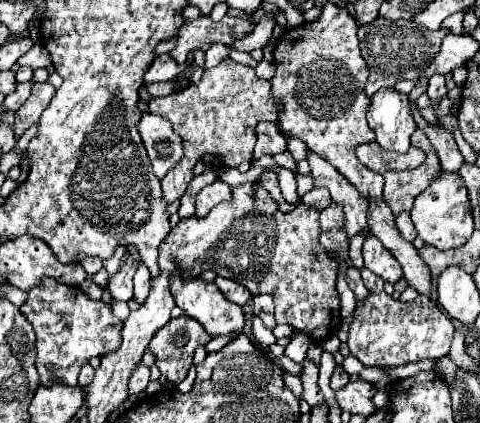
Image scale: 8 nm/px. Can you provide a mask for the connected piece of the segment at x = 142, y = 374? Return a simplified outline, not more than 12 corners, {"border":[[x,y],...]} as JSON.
{"border":[[140,361],[128,383],[130,395],[144,391],[150,367]]}

